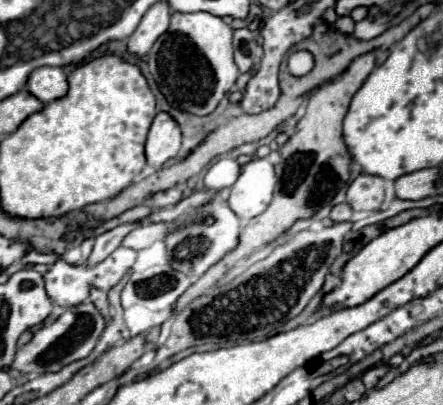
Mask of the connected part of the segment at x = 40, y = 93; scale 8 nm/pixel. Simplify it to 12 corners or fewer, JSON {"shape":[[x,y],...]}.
{"shape":[[38,67],[26,89],[44,105],[66,95],[62,67]]}

